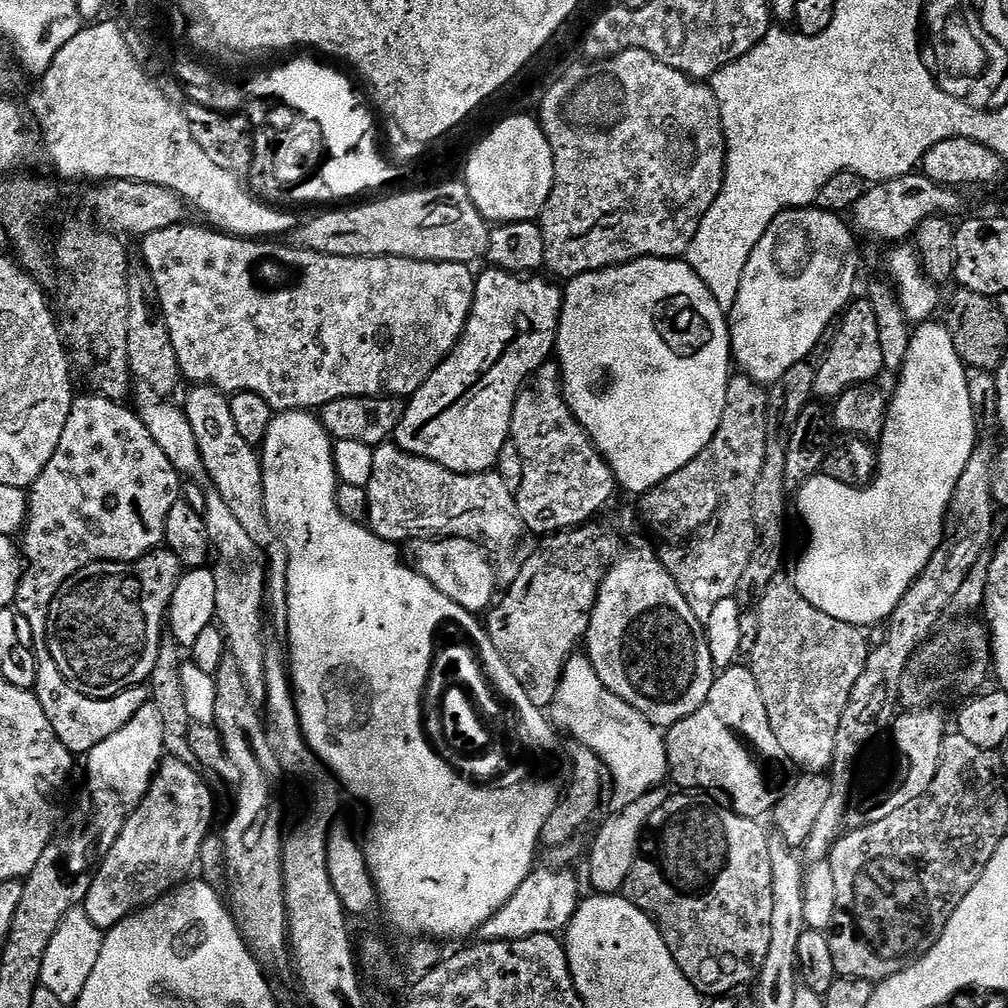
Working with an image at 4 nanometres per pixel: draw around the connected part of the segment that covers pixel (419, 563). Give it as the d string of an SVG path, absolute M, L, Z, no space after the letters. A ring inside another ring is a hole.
M460 538L417 539L411 541L408 549L406 556L411 567L426 577L439 592L446 594L446 598L473 614L493 607L492 595L498 590L496 575L488 557L476 543Z

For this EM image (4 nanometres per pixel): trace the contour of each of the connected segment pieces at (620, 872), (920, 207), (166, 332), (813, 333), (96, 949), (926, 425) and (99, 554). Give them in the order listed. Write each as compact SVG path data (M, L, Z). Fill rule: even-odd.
M664 786L650 789L646 794L642 794L642 798L630 802L630 806L613 811L613 816L597 830L596 837L592 840L592 849L586 854L595 893L615 895L623 889L625 880L633 868L633 862L641 851L640 835L643 834L644 827L649 827L652 816L668 801L670 792L666 789Z
M913 174L894 178L893 180L881 180L873 183L865 191L862 198L852 207L850 213L850 224L861 237L873 236L876 240L896 240L892 242L904 242L915 233L917 226L935 216L945 218L955 217L955 212L960 212L964 208L964 200L959 191L954 188L943 188L938 182L934 182L923 174Z
M143 266L133 267L128 273L130 286L130 338L128 339L128 357L132 375L149 388L149 393L160 398L173 394L176 383L181 383L178 354L174 354L174 342L170 342L170 330L162 323L160 300L156 283L148 269Z
M815 206L789 208L770 222L766 234L762 234L762 242L754 246L750 262L746 262L742 286L738 286L738 298L728 316L732 358L743 375L756 384L771 386L782 378L782 374L786 374L786 370L790 370L790 366L803 364L811 357L808 355L815 350L824 331L833 327L834 321L853 299L856 271L860 268L856 240L857 233L843 215Z
M69 907L62 918L58 930L54 930L54 938L50 938L50 946L46 946L46 958L42 958L42 974L40 983L50 994L58 997L58 1002L65 1006L74 1006L86 990L86 982L90 982L90 974L94 974L94 965L98 963L98 954L102 954L105 933L84 912L83 907Z
M925 322L913 331L908 357L898 373L900 381L896 384L896 397L894 395L891 397L884 433L880 435L878 441L878 467L872 483L862 488L851 488L834 478L817 474L811 476L806 483L799 485L797 492L800 493L797 496L795 493L794 496L795 507L796 504L800 507L800 520L804 523L805 530L808 531L808 545L805 546L804 553L801 554L800 561L796 564L796 572L794 571L796 585L802 598L806 598L810 606L818 606L822 614L830 614L838 618L838 622L850 622L857 626L880 623L883 625L894 614L898 602L902 602L906 590L910 590L910 586L916 581L918 574L922 574L926 562L930 562L934 550L938 550L942 542L946 517L952 506L952 495L958 486L958 478L962 478L962 470L966 470L966 462L970 462L970 454L978 443L976 419L974 410L970 406L970 390L966 386L968 368L961 360L958 350L954 348L954 338L950 338L947 327L943 323L936 323Z
M87 394L88 396L77 395L72 401L72 409L70 410L70 418L66 418L66 430L62 430L62 442L58 442L58 450L54 450L54 458L50 458L50 462L46 462L46 470L42 470L42 474L32 484L28 492L28 518L22 529L22 537L24 536L24 544L22 540L22 560L23 568L20 577L20 585L18 586L18 594L16 595L15 609L20 613L20 619L26 625L27 635L30 637L30 643L34 654L36 655L36 665L38 666L38 678L36 679L36 687L34 689L38 702L42 702L42 710L46 710L46 718L50 718L50 726L54 726L54 734L58 734L67 748L74 754L86 754L94 746L98 746L98 742L102 742L106 738L110 738L110 734L118 734L118 730L122 730L122 726L126 726L126 722L130 722L134 718L134 714L138 714L138 710L142 710L142 706L149 703L150 692L147 687L127 688L118 693L117 696L111 696L108 700L95 700L86 694L79 692L77 688L68 686L63 674L58 670L58 666L50 659L48 654L48 611L54 602L54 598L58 594L58 590L65 584L78 570L89 568L92 564L101 563L105 559L104 556L104 536L108 540L117 540L120 548L125 552L125 557L135 558L137 556L147 556L149 552L161 547L165 543L164 531L166 530L166 518L170 514L170 510L175 506L177 500L182 496L182 477L176 471L175 466L170 462L170 458L166 458L166 454L162 454L162 446L158 446L158 442L154 442L154 438L150 434L150 430L146 430L146 426L140 421L139 415L135 411L132 412L123 403L115 400L107 400L105 396L95 394ZM104 492L108 495L108 517L104 520Z

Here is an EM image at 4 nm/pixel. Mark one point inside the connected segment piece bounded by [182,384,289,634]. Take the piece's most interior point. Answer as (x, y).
(235, 465)

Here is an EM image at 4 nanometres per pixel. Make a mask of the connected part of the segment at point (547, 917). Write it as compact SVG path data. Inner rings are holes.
M537 867L514 890L514 898L498 910L487 922L480 927L479 935L484 940L521 940L530 938L534 934L560 934L568 927L568 921L578 907L575 874L572 870L557 870L555 867ZM556 871L556 872L555 872Z

